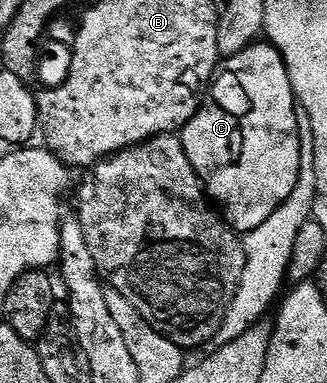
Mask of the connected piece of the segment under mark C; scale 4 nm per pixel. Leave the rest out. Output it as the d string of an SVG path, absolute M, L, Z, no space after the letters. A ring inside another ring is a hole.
M257 42L251 44L246 50L242 50L238 54L227 57L227 59L217 67L216 75L210 87L207 89L199 110L194 114L194 118L190 118L190 122L179 133L179 137L184 144L186 158L190 158L190 166L194 166L194 170L200 175L200 182L204 185L207 195L222 209L222 216L228 227L237 234L247 234L258 230L258 226L262 226L262 222L266 222L266 218L270 218L270 214L274 214L274 210L281 208L286 202L286 198L290 198L290 194L294 194L294 186L300 177L298 101L290 86L290 74L286 70L286 62L277 48L273 44L267 42Z

